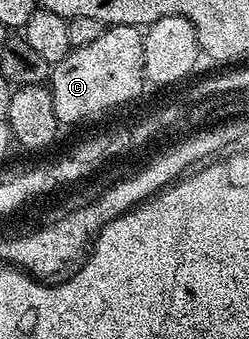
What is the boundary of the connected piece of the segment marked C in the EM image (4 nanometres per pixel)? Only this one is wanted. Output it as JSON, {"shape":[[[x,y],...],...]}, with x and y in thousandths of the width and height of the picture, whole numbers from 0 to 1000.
{"shape":[[[438,77],[361,133],[285,142],[257,177],[201,209],[201,265],[229,366],[333,366],[365,339],[414,342],[474,319],[486,295],[542,280],[570,221],[566,153],[578,109],[562,80]]]}

